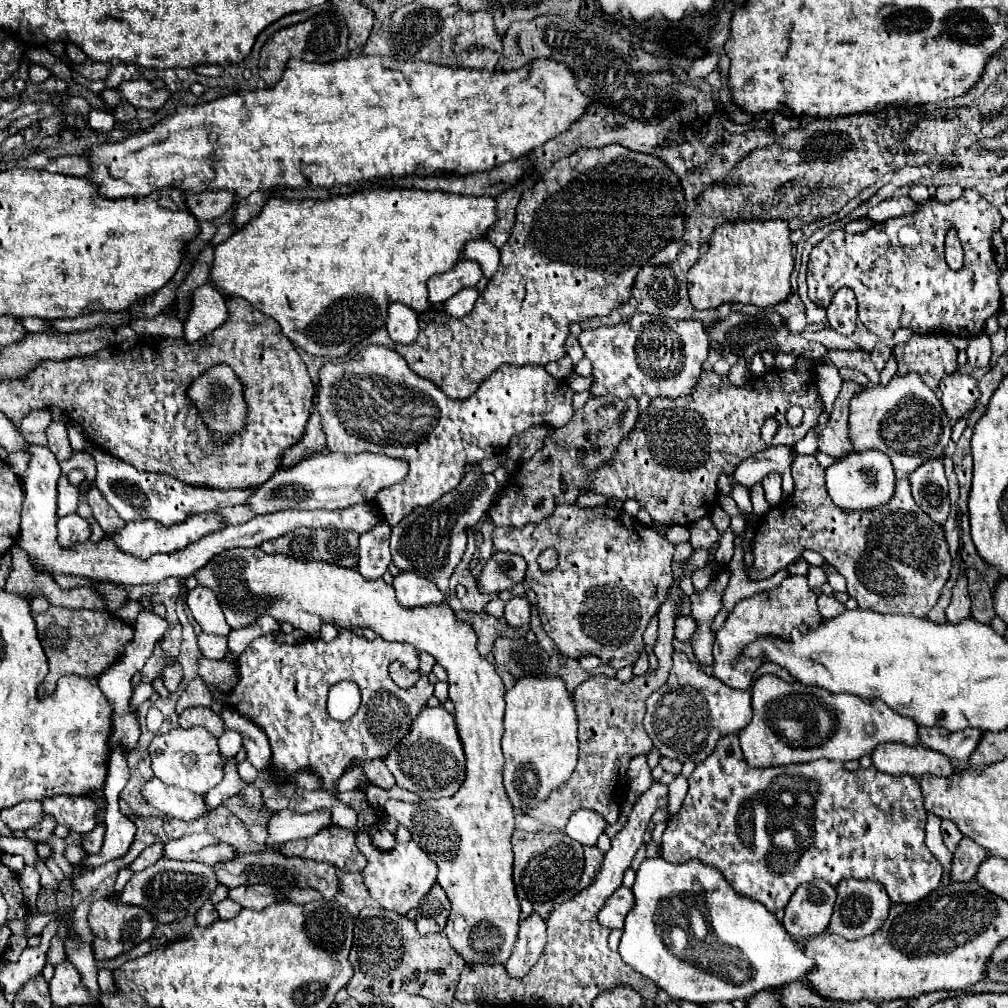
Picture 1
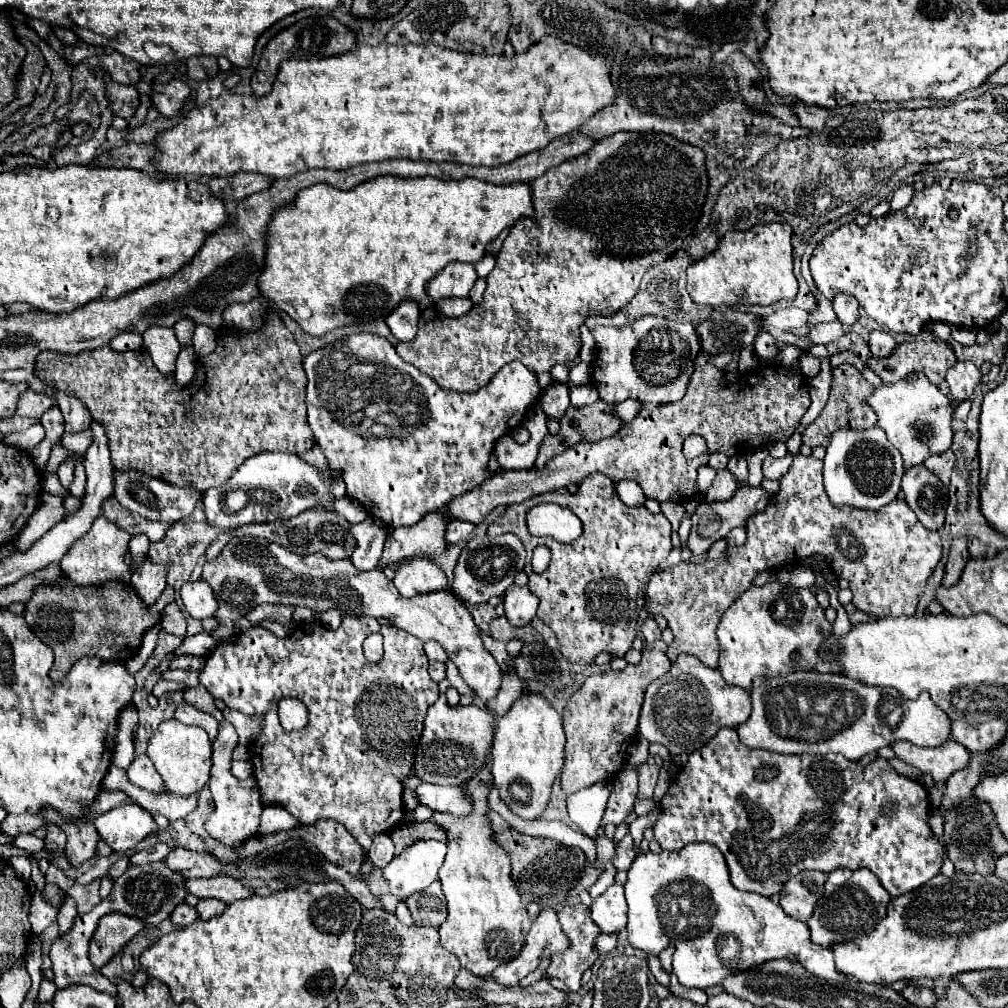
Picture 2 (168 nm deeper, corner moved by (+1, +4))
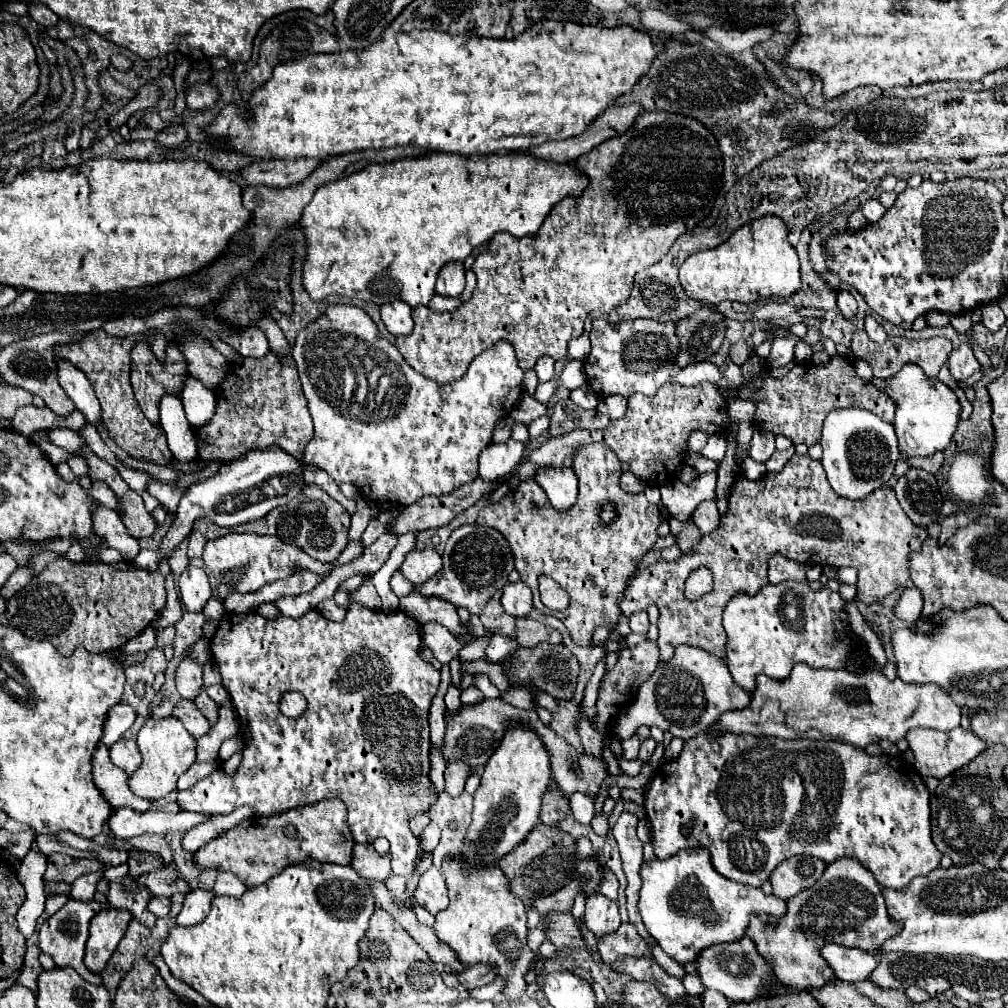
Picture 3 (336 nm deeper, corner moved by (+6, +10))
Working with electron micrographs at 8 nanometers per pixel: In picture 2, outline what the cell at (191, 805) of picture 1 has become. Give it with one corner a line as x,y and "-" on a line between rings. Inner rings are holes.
146,754
134,758
130,768
126,768
126,772
128,772
128,780
132,784
136,784
148,792
156,792
156,794
164,792
164,782

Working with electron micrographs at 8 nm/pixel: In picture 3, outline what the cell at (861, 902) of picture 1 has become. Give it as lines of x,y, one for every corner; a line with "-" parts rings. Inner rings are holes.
841,858
841,860
831,862
825,868
823,876
809,890
803,890
801,894
797,894
797,898
791,898
787,902
787,914
777,926
763,926
763,922
757,922
757,918
753,918
753,922
749,926
749,938
753,938
759,954
765,960
769,960
769,964
775,970
777,980
781,984
787,984
797,990
807,988
807,986
819,988
835,978
833,970
829,970
829,964
819,956
819,948
823,944
835,942
835,944
843,944
843,946
851,946
851,948
861,948
865,952
877,952
877,946
881,946
881,942
891,938
893,932
897,934
897,926
893,926
893,922
889,922
881,886
873,878
873,874
869,874
869,870
865,870
853,858

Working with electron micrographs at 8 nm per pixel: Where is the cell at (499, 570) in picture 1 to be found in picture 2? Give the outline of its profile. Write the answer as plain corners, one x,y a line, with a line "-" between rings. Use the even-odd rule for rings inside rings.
514,534
502,536
476,536
466,542
454,568
454,580
450,592
464,604
484,604
492,596
504,596
506,588
514,584
514,576
522,572
526,550

